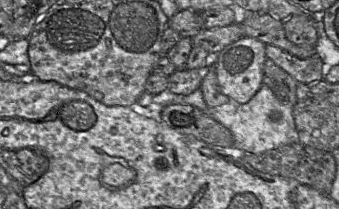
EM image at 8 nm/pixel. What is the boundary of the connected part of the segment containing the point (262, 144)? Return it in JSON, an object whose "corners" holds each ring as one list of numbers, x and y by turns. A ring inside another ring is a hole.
{"corners":[[264,84,252,99,245,104,239,104,230,99,229,102,223,105,209,107,204,101,200,88,189,95,175,94,171,104,192,105,225,126,232,133,235,152,261,154,299,142,293,117,294,105,280,101,272,90],[276,113,280,115,278,120,272,119,272,115]]}

